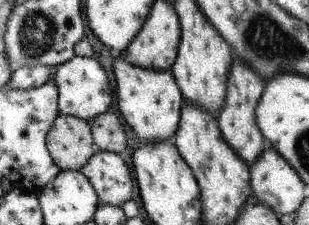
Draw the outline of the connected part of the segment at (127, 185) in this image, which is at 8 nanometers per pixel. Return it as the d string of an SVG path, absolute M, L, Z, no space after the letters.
M99 150L92 154L90 161L80 168L95 187L100 204L122 207L134 196L134 182L130 168L116 152Z

